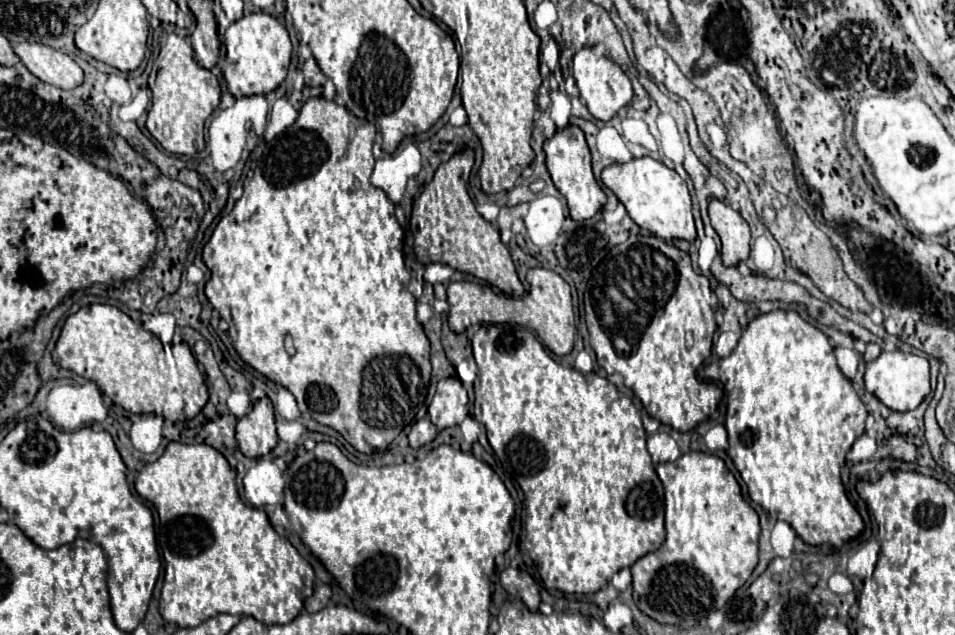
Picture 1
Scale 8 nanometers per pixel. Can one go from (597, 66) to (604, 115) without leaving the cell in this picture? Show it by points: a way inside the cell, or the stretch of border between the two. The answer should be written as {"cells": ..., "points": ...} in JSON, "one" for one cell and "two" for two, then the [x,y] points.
{"cells":"one","points":[[602,89]]}

